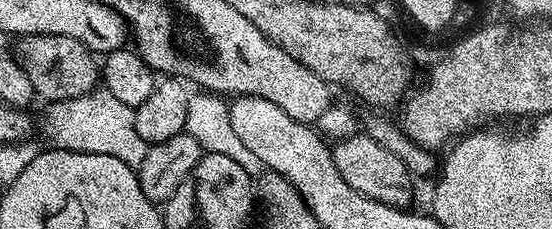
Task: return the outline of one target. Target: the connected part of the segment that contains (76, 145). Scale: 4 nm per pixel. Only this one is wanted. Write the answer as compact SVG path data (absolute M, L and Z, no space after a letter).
M103 88L93 89L91 92L81 95L80 98L71 98L69 102L54 102L47 107L48 115L44 118L44 126L48 129L48 138L57 150L73 150L83 154L97 154L98 156L114 156L114 160L122 160L122 164L133 168L139 168L142 160L146 158L149 142L138 136L138 128L134 128L133 107L122 104L115 96Z

